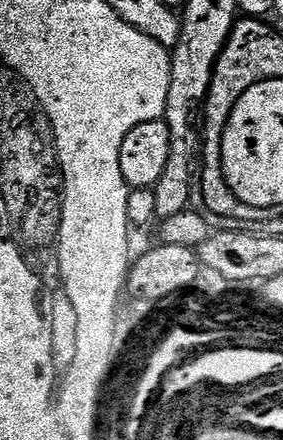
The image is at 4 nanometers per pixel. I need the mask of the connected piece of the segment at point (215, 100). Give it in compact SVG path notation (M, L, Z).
M220 52L218 60L214 63L212 81L208 85L206 105L202 116L202 130L200 132L200 195L202 191L203 203L201 206L210 215L236 218L240 222L256 221L260 218L260 211L259 208L252 205L244 205L236 197L236 193L232 193L232 189L224 177L222 138L224 137L224 129L228 125L228 117L232 113L232 109L236 109L236 101L240 101L240 97L244 93L248 93L248 89L246 83L226 83L226 55Z

